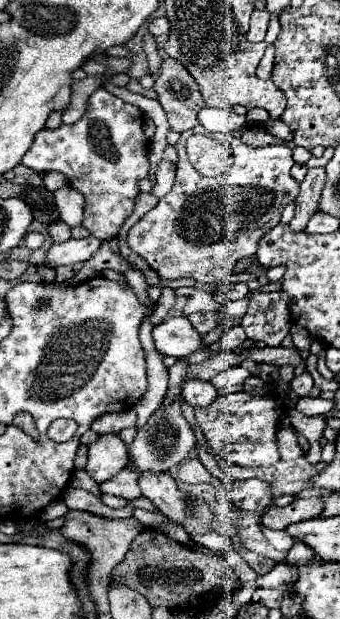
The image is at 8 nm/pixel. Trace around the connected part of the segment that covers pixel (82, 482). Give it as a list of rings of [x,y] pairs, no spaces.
[[[75,471],[71,485],[73,485],[73,487],[79,487],[79,489],[89,491],[89,493],[93,493],[95,497],[103,497],[103,493],[101,493],[99,485],[97,485],[97,483],[95,483],[95,481],[85,473],[85,471]]]

